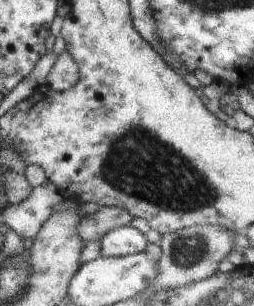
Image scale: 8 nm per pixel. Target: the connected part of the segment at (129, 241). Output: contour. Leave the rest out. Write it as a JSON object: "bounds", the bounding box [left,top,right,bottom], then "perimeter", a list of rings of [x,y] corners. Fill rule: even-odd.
{"bounds":[101,227,147,257],"perimeter":[[[118,227],[105,234],[101,240],[102,257],[123,257],[144,251],[147,240],[139,230],[130,227]]]}

